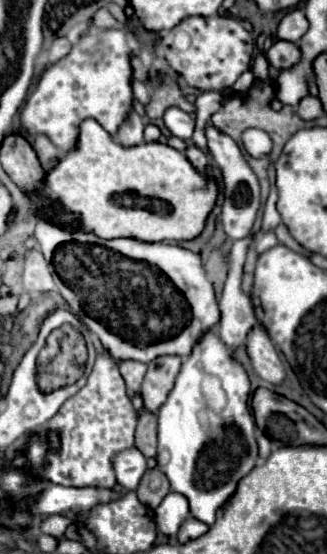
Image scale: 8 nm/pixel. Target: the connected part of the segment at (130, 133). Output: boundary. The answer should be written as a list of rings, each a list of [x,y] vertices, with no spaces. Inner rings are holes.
[[[129,111],[129,115],[127,115],[127,119],[121,123],[115,139],[117,139],[121,145],[125,145],[125,147],[143,143],[143,121],[141,121],[139,113]]]

